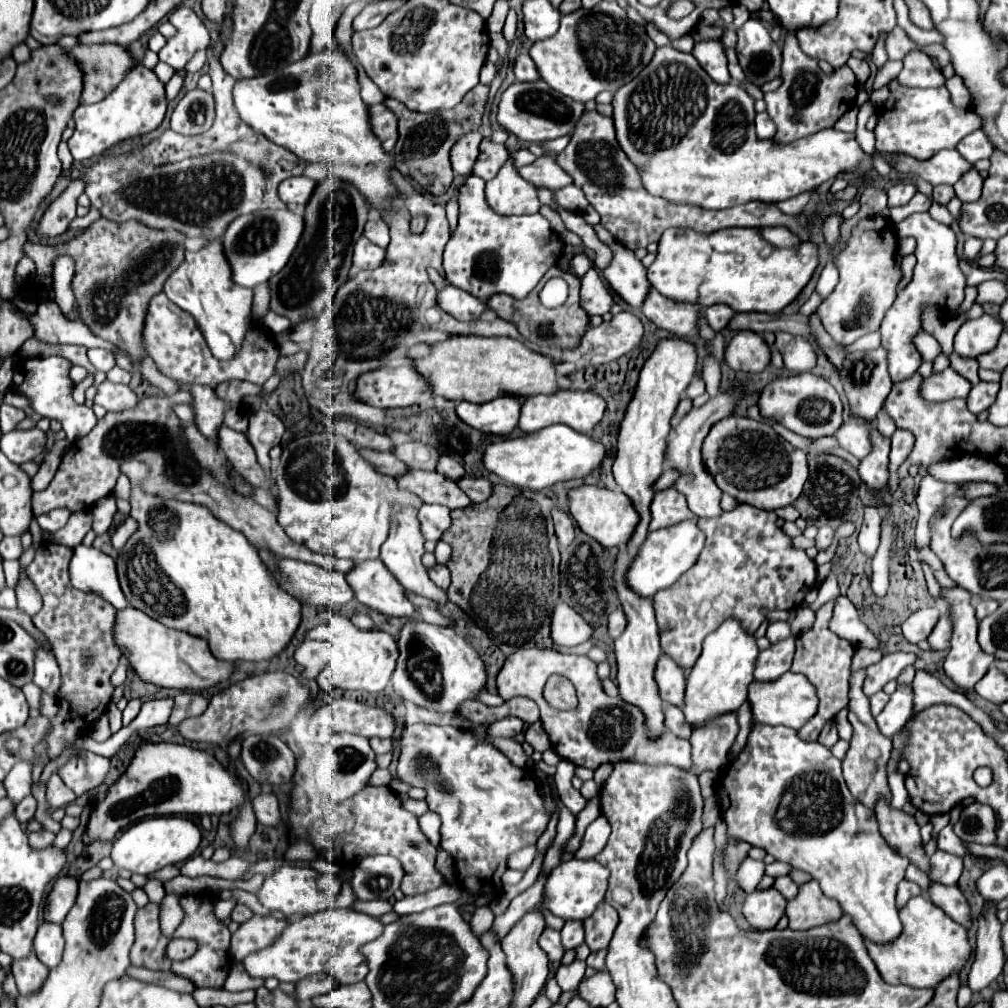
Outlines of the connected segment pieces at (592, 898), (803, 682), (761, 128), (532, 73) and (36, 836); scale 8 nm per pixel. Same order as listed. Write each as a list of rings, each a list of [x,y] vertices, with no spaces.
[[[593,859],[563,861],[547,877],[547,883],[543,889],[543,907],[551,911],[555,917],[561,917],[563,921],[569,921],[569,919],[583,921],[603,901],[603,895],[607,891],[607,877],[609,877],[609,871],[603,865],[595,863]]]
[[[787,671],[773,683],[753,681],[749,687],[749,701],[753,709],[753,721],[761,721],[765,725],[785,725],[791,729],[803,727],[811,717],[815,717],[819,709],[817,689],[799,673]]]
[[[767,111],[757,113],[755,117],[755,127],[757,127],[757,137],[759,139],[771,139],[775,133],[775,123],[769,119]]]
[[[519,55],[519,57],[515,59],[515,67],[513,67],[513,71],[515,71],[517,81],[539,79],[539,73],[535,71],[535,63],[533,63],[533,59],[531,59],[529,55]]]
[[[37,831],[37,833],[29,833],[29,843],[31,847],[49,847],[55,841],[55,833],[51,831]]]

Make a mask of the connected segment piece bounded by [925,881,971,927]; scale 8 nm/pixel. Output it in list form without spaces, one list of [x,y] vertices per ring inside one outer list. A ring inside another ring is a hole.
[[[931,881],[929,887],[925,889],[925,895],[937,907],[941,907],[951,919],[955,919],[957,923],[961,923],[963,927],[969,927],[971,925],[969,905],[967,905],[963,893],[959,891],[959,887],[947,887],[947,885],[939,885],[939,883]]]

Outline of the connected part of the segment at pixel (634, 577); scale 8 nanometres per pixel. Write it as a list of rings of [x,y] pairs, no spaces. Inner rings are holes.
[[[687,519],[667,529],[651,531],[643,547],[639,549],[639,555],[635,557],[635,563],[631,563],[629,567],[627,573],[629,587],[643,597],[651,597],[657,591],[671,587],[683,573],[687,573],[695,565],[703,545],[705,545],[705,533],[699,529],[697,519]]]

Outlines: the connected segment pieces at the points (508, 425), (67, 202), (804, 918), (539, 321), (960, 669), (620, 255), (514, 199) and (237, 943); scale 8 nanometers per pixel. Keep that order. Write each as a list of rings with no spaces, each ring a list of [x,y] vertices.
[[[503,395],[483,405],[461,401],[457,405],[457,415],[467,425],[483,433],[509,435],[519,421],[519,409],[521,409],[521,403],[517,397]]]
[[[75,179],[69,183],[69,187],[55,199],[55,203],[49,205],[36,230],[39,237],[57,237],[67,231],[69,223],[75,219],[75,207],[77,197],[83,193],[85,183],[81,179]]]
[[[809,881],[799,887],[795,899],[787,901],[785,915],[789,917],[791,929],[811,929],[839,919],[841,905],[827,897],[817,881]]]
[[[557,265],[553,267],[553,273],[555,277],[561,277],[567,281],[569,285],[569,297],[563,305],[555,307],[555,309],[547,309],[541,305],[539,297],[537,297],[537,291],[529,293],[525,299],[513,299],[511,295],[505,295],[505,293],[497,293],[495,299],[489,299],[487,305],[501,317],[501,319],[507,319],[511,323],[517,325],[517,329],[521,331],[521,335],[529,341],[533,341],[535,345],[539,347],[553,347],[553,345],[561,345],[561,347],[575,347],[589,323],[589,315],[579,307],[579,279],[571,273],[565,273],[561,271]]]
[[[961,587],[943,589],[943,593],[949,599],[949,609],[951,609],[951,617],[953,617],[953,639],[951,639],[951,649],[943,663],[943,669],[955,681],[955,685],[971,691],[975,687],[975,683],[987,673],[987,669],[995,661],[995,657],[987,655],[981,649],[981,645],[977,643],[977,619],[975,619],[975,609],[971,605],[971,599],[973,599],[971,593],[963,591]]]
[[[599,225],[595,227],[595,231],[599,239],[607,243],[615,253],[611,265],[603,271],[607,283],[615,293],[619,293],[619,297],[625,303],[629,303],[635,309],[643,307],[651,289],[651,283],[647,279],[647,269],[639,259],[633,257],[633,253],[627,247],[623,247],[621,243],[615,243],[615,239],[611,239],[611,233],[605,227]]]
[[[511,159],[501,167],[499,175],[487,183],[485,199],[495,213],[507,217],[537,213],[541,205],[537,199],[537,189],[525,179],[521,179]]]
[[[253,915],[249,921],[241,923],[231,937],[231,955],[241,961],[253,951],[259,951],[273,943],[273,939],[287,927],[285,919]]]

